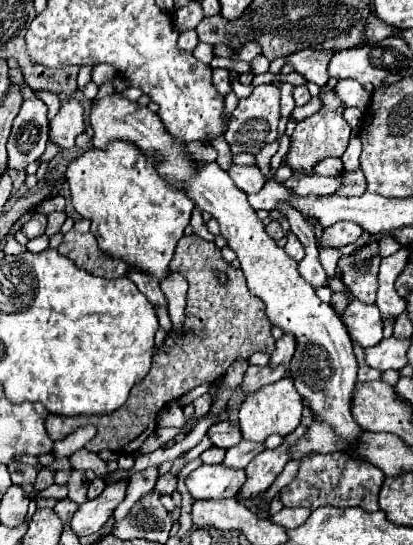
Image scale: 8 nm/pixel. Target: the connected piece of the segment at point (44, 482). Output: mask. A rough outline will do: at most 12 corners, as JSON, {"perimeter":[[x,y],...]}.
{"perimeter":[[42,468],[34,482],[36,490],[54,484],[54,470]]}

